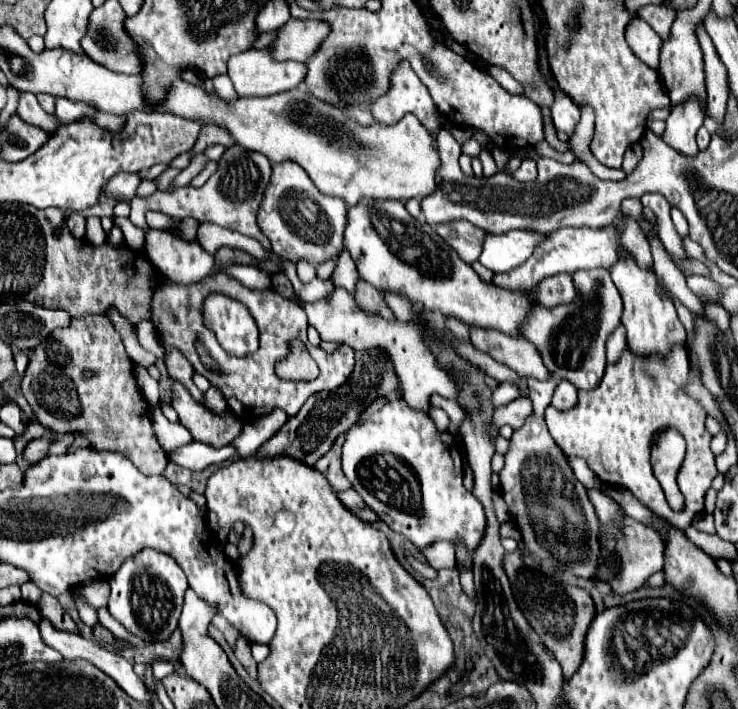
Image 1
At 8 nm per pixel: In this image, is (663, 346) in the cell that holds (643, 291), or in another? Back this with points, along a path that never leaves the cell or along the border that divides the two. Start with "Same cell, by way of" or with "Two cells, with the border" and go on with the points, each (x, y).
Same cell, by way of (658, 310)

